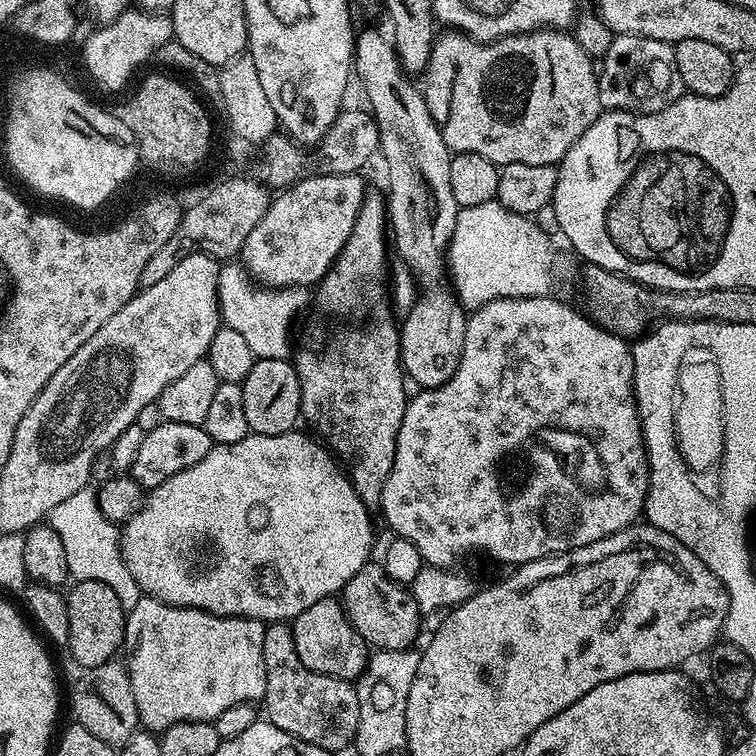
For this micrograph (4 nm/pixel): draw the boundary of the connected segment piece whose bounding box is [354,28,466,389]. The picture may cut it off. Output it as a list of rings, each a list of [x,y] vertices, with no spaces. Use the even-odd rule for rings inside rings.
[[[368,28],[355,37],[354,72],[360,76],[360,84],[364,87],[364,96],[368,99],[367,107],[376,120],[380,134],[379,155],[384,156],[384,164],[388,167],[388,192],[386,191],[386,211],[388,223],[394,239],[394,252],[401,256],[403,267],[412,273],[417,285],[432,284],[428,293],[417,295],[414,303],[407,309],[408,317],[399,325],[400,329],[400,363],[407,379],[412,380],[421,389],[437,388],[446,383],[458,370],[458,362],[464,345],[464,326],[466,312],[459,300],[451,291],[443,292],[438,285],[446,280],[446,257],[448,244],[456,229],[456,219],[460,213],[460,205],[454,202],[454,190],[450,190],[450,162],[453,153],[448,151],[446,142],[440,133],[440,126],[430,114],[428,104],[424,101],[423,91],[415,88],[406,75],[396,49],[387,35]]]

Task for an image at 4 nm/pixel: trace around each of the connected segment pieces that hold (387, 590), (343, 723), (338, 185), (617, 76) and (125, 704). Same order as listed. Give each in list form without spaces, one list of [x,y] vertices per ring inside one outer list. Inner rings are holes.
[[[369,562],[346,582],[342,593],[344,612],[358,634],[373,649],[393,652],[403,648],[411,649],[412,644],[422,636],[422,613],[405,585],[394,582],[386,574],[383,563]]]
[[[272,622],[265,627],[262,662],[266,662],[266,690],[262,712],[269,724],[330,754],[353,747],[360,721],[356,689],[347,680],[310,670],[310,666],[306,666],[302,658],[298,658],[291,623]]]
[[[351,172],[345,176],[330,176],[327,174],[311,174],[305,175],[294,184],[288,185],[287,188],[277,191],[271,197],[266,214],[262,214],[262,222],[258,222],[258,226],[254,226],[254,230],[250,230],[250,238],[246,238],[246,242],[242,246],[239,259],[242,261],[242,267],[248,271],[248,275],[256,281],[257,284],[265,288],[298,288],[307,289],[307,284],[311,286],[319,285],[324,279],[324,275],[332,269],[332,263],[338,258],[338,254],[342,250],[342,246],[346,246],[346,238],[350,238],[350,230],[354,228],[354,218],[358,218],[358,210],[362,206],[366,195],[366,187],[364,188],[364,176]]]
[[[616,34],[598,64],[600,107],[604,110],[657,112],[685,95],[682,74],[678,74],[676,49],[658,38]]]
[[[113,658],[100,666],[87,669],[75,684],[70,696],[75,723],[115,748],[123,747],[140,726],[140,716],[137,714],[137,703],[134,702],[133,690],[130,688],[127,665],[118,661],[119,659]]]

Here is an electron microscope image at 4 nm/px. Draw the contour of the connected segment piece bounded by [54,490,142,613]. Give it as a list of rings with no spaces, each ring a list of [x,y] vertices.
[[[88,490],[79,492],[74,498],[62,502],[62,506],[58,506],[54,513],[56,533],[58,538],[62,538],[62,546],[66,546],[68,575],[73,581],[106,582],[106,586],[110,586],[110,590],[118,594],[118,602],[122,602],[127,613],[138,606],[142,593],[120,553],[120,532],[117,525],[104,517],[97,506],[97,497],[90,493]]]

